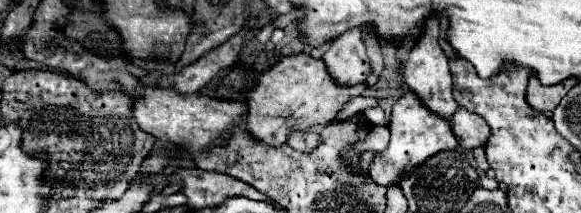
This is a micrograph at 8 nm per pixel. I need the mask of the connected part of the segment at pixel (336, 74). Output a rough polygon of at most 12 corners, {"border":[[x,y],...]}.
{"border":[[360,29],[330,45],[324,65],[338,85],[360,85],[370,61]]}

